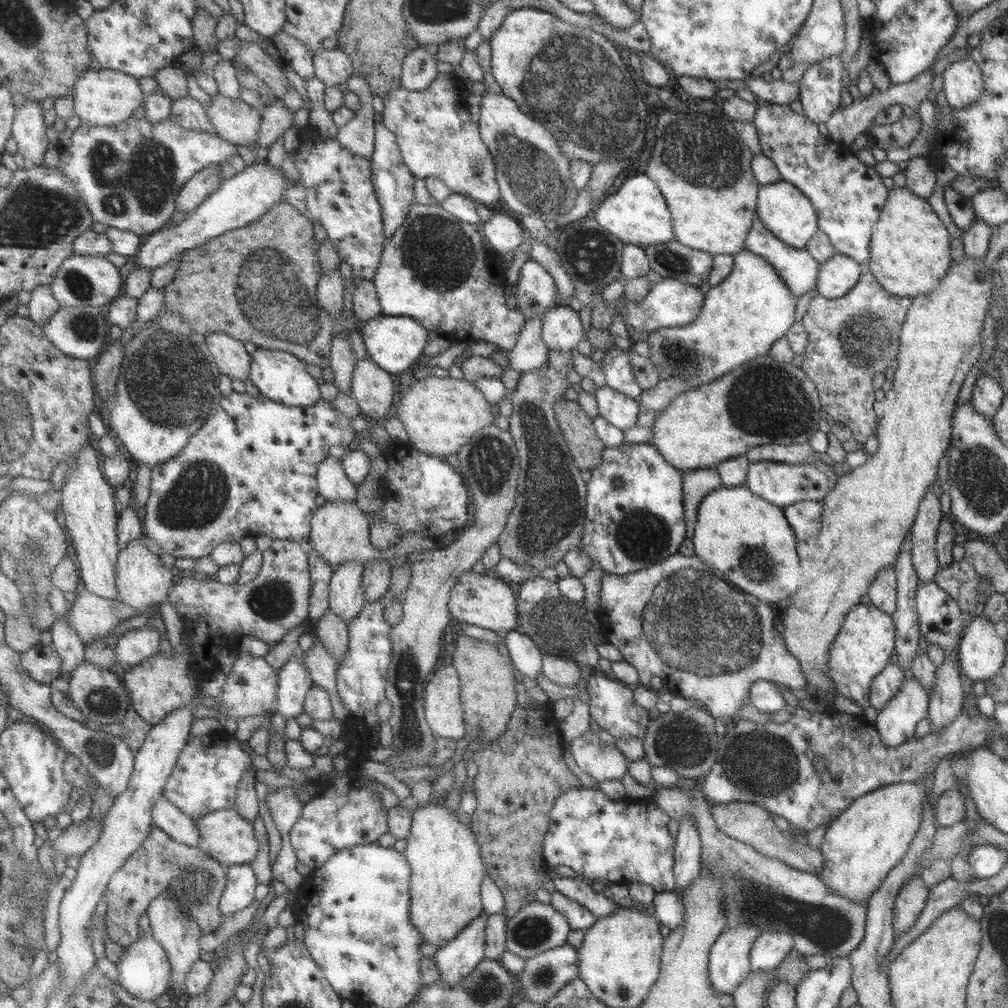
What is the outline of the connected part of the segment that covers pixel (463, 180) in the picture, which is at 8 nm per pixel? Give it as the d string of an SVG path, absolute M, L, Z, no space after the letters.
M439 73L427 90L411 92L401 86L383 98L382 121L397 134L404 162L415 176L424 179L435 176L444 180L453 193L469 195L494 210L502 208L497 162L482 138L479 120L471 120L462 84L453 73Z

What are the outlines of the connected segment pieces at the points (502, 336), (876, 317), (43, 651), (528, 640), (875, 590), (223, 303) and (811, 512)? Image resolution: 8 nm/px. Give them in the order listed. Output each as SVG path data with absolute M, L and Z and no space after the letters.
M415 202L404 224L386 241L381 264L374 278L384 314L411 316L425 328L434 329L439 336L451 342L482 340L495 343L502 349L515 348L527 318L517 307L509 308L505 299L505 288L510 286L505 278L506 269L499 255L495 254L497 258L493 258L491 254L494 253L485 250L481 226L459 220L442 204Z
M864 270L859 275L857 284L839 298L828 299L815 294L802 317L801 324L807 333L807 346L802 354L800 368L815 384L823 415L843 422L851 430L857 444L863 444L868 436L869 438L876 436L878 418L872 407L874 390L871 387L871 379L876 372L885 372L892 360L897 358L901 325L910 304L909 297L898 297L887 293L877 283L873 273Z
M37 643L32 649L21 653L23 668L29 676L43 684L51 684L55 678L62 678L63 660L51 646Z
M519 629L507 632L505 643L508 655L519 675L528 676L537 681L537 677L543 673L543 655L541 647L527 634Z
M893 568L879 569L866 594L871 605L892 615L896 610L896 576Z
M281 201L266 215L263 215L261 219L247 225L245 228L229 231L222 237L218 237L217 239L213 238L209 240L209 242L197 246L197 249L185 253L177 275L175 275L171 283L163 288L164 304L155 317L159 318L159 316L165 314L165 312L181 312L181 314L185 316L185 320L191 324L191 328L195 328L195 330L201 332L203 336L207 337L209 334L213 334L213 332L225 332L243 342L255 342L258 348L263 347L271 350L281 349L285 352L291 352L291 354L295 354L295 356L298 356L301 360L305 360L305 362L309 364L317 365L321 369L327 368L327 366L330 367L332 344L334 342L333 325L336 317L331 316L331 314L319 304L318 284L322 278L323 272L319 255L321 245L322 243L319 243L315 238L315 230L313 230L311 220L309 220L307 216L303 216L303 212L299 212L293 204L287 204Z
M813 500L795 502L782 507L782 510L796 542L807 541L818 534L822 512L820 503Z

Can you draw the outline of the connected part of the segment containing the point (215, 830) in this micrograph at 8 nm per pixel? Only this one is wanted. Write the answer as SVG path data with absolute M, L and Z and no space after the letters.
M237 806L210 812L197 820L197 826L201 832L201 847L204 847L209 855L226 867L235 864L250 864L259 854L259 840L257 840L253 822L243 818Z

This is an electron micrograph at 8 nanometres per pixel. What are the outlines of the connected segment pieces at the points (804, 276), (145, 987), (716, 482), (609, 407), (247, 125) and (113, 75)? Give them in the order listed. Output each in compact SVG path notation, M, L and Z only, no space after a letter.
M757 212L751 220L751 228L747 232L744 250L751 252L753 255L759 256L761 259L767 260L773 266L775 272L779 274L779 278L783 280L787 290L791 292L791 296L797 299L803 296L809 290L816 290L815 282L817 280L818 262L813 259L804 249L797 249L781 242L779 238L775 238L767 228L763 226L763 222L757 218Z
M150 932L146 933L137 943L125 948L123 957L117 963L117 982L125 987L135 998L141 1001L155 1002L155 1000L161 998L163 994L170 993L172 988L172 967L167 954L168 952L163 949L163 946L154 938L153 934Z
M694 469L682 474L683 516L689 538L691 532L694 532L699 503L709 492L720 487L720 477L714 469Z
M607 385L597 387L593 396L595 396L598 415L609 424L620 429L627 429L637 422L639 404L635 399L621 392L615 392L615 389Z
M219 93L206 108L216 134L236 145L252 147L259 142L261 112L241 98Z
M101 68L89 69L76 83L73 94L75 115L82 123L95 126L115 126L126 122L141 102L145 102L147 95L141 90L139 79L121 72Z

